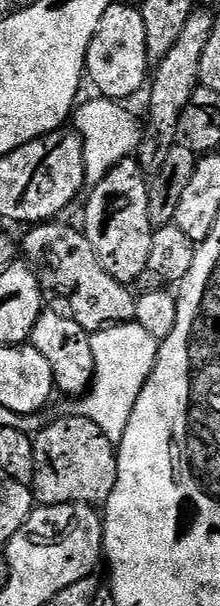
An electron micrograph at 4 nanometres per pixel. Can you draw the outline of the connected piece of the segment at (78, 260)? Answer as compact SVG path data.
M62 222L31 227L22 238L25 261L34 269L41 286L43 303L49 311L74 322L91 334L112 324L131 323L135 316L135 295L129 287L112 278L96 258L85 233Z

